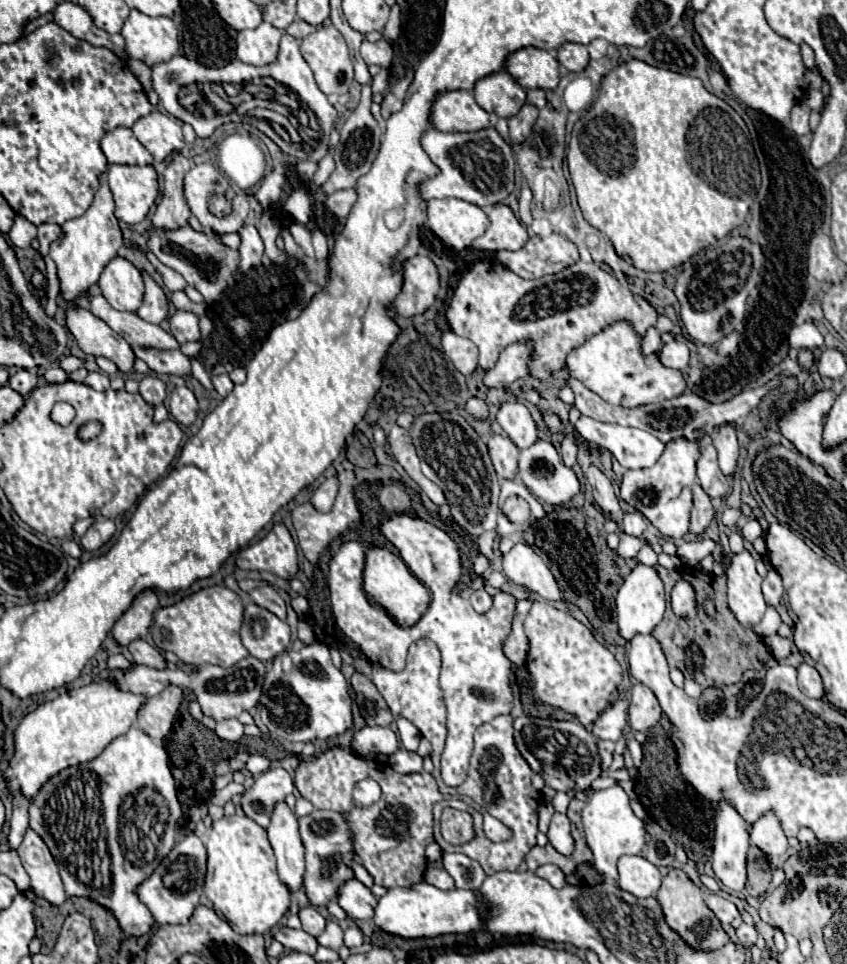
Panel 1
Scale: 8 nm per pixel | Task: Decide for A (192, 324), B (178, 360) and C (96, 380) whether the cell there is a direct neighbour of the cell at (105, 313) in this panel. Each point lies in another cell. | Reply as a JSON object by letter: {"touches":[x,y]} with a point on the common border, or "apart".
{"A":{"touches":[174,337]},"B":{"touches":[155,349]},"C":"apart"}

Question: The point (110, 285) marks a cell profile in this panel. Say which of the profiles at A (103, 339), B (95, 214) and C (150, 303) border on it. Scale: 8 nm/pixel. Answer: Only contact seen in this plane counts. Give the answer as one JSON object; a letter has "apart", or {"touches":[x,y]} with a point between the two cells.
{"A":"apart","B":{"touches":[105,266]},"C":{"touches":[144,291]}}

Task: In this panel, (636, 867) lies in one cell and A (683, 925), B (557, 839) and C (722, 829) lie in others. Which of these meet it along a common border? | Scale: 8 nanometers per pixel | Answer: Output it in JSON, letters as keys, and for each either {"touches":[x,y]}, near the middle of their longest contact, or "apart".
{"A":{"touches":[660,884]},"B":"apart","C":"apart"}

